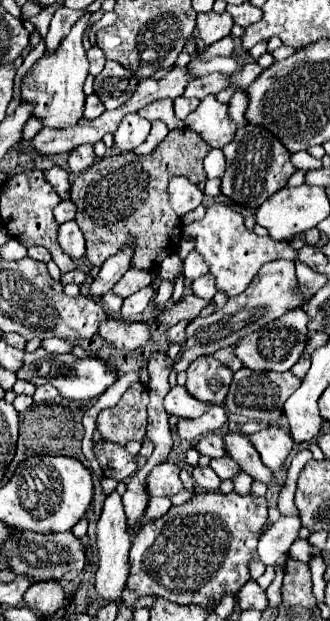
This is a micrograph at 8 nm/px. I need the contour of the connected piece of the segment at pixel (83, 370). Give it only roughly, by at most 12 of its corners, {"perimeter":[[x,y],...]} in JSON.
{"perimeter":[[25,354],[17,378],[97,400],[119,374],[101,358]]}

